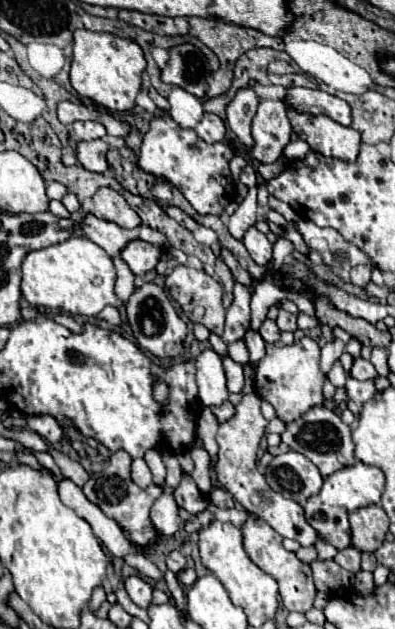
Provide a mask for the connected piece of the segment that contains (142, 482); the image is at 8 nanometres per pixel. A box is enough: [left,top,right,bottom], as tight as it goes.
[131,458,151,488]

